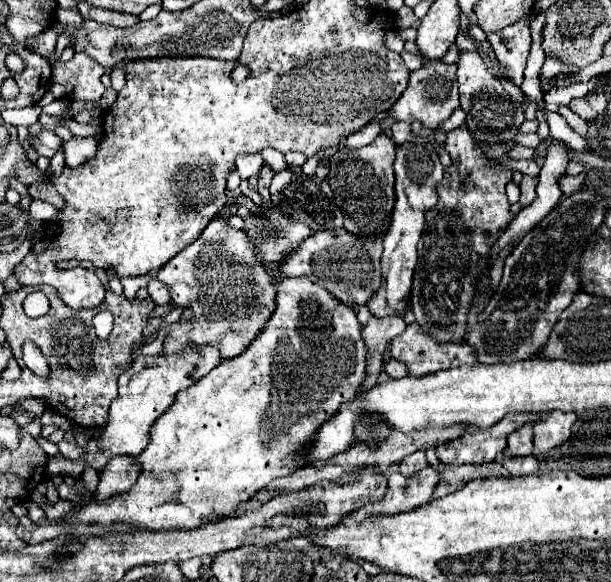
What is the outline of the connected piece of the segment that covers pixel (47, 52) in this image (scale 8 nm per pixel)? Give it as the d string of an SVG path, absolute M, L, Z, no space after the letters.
M48 28L38 38L32 38L28 42L28 46L34 48L34 50L38 50L42 56L50 58L50 56L54 56L54 50L56 50L56 38L58 38L58 34L52 28Z

